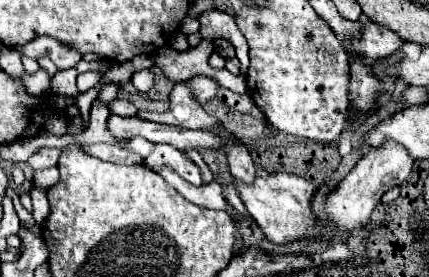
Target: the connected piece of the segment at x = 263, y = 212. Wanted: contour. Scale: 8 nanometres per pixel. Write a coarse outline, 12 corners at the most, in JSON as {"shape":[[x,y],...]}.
{"shape":[[286,172],[232,176],[272,244],[324,238],[312,182]]}

